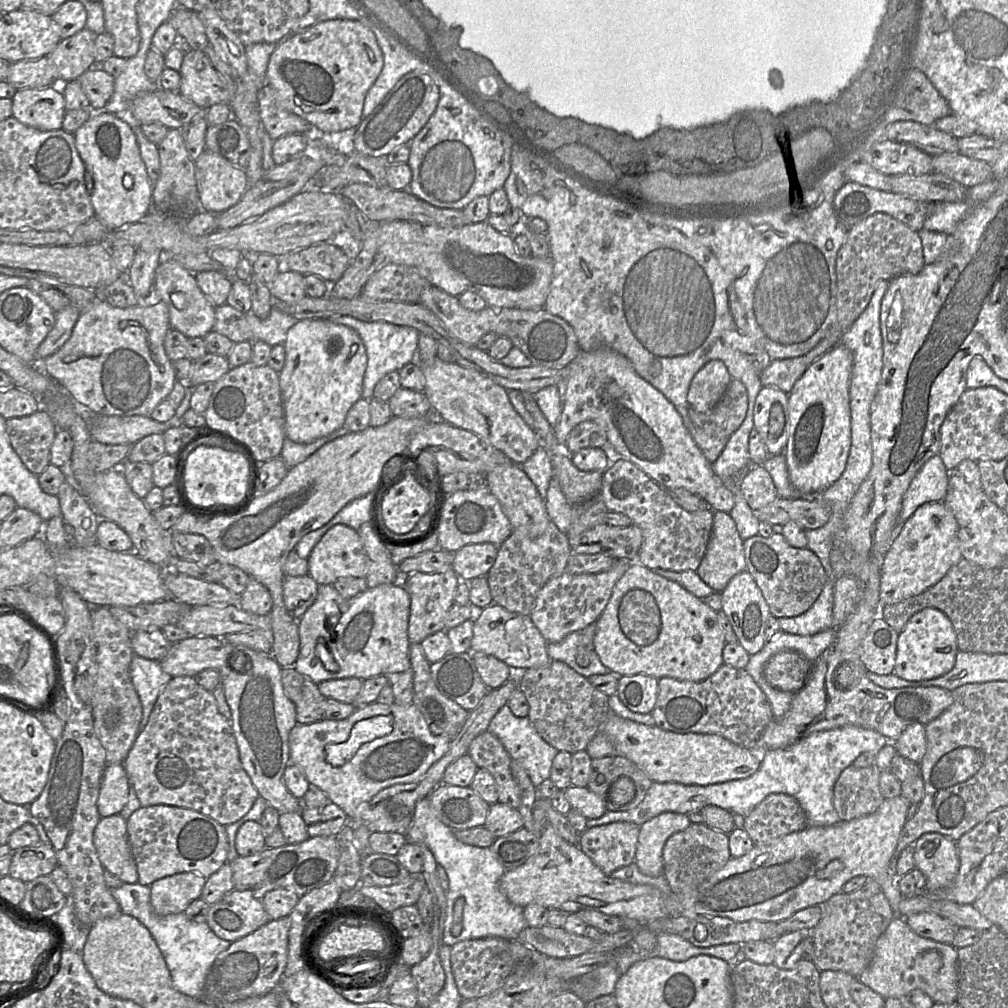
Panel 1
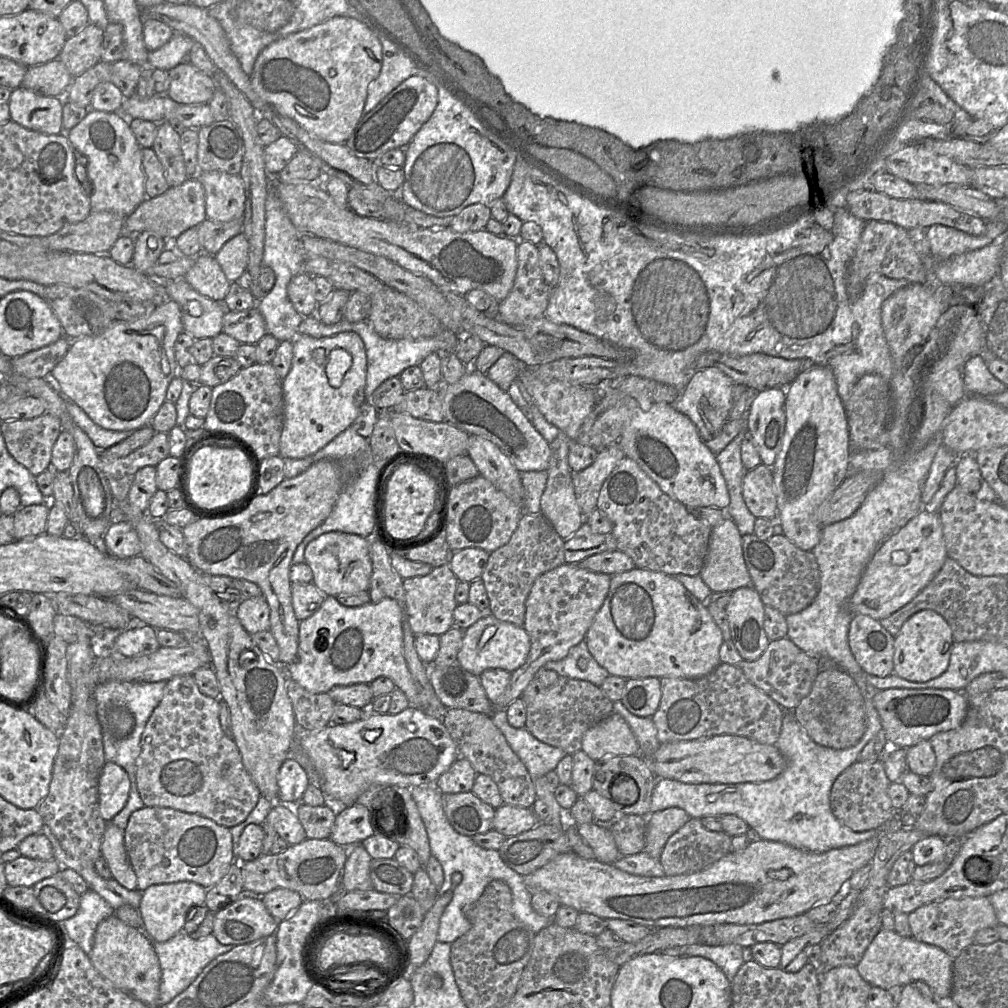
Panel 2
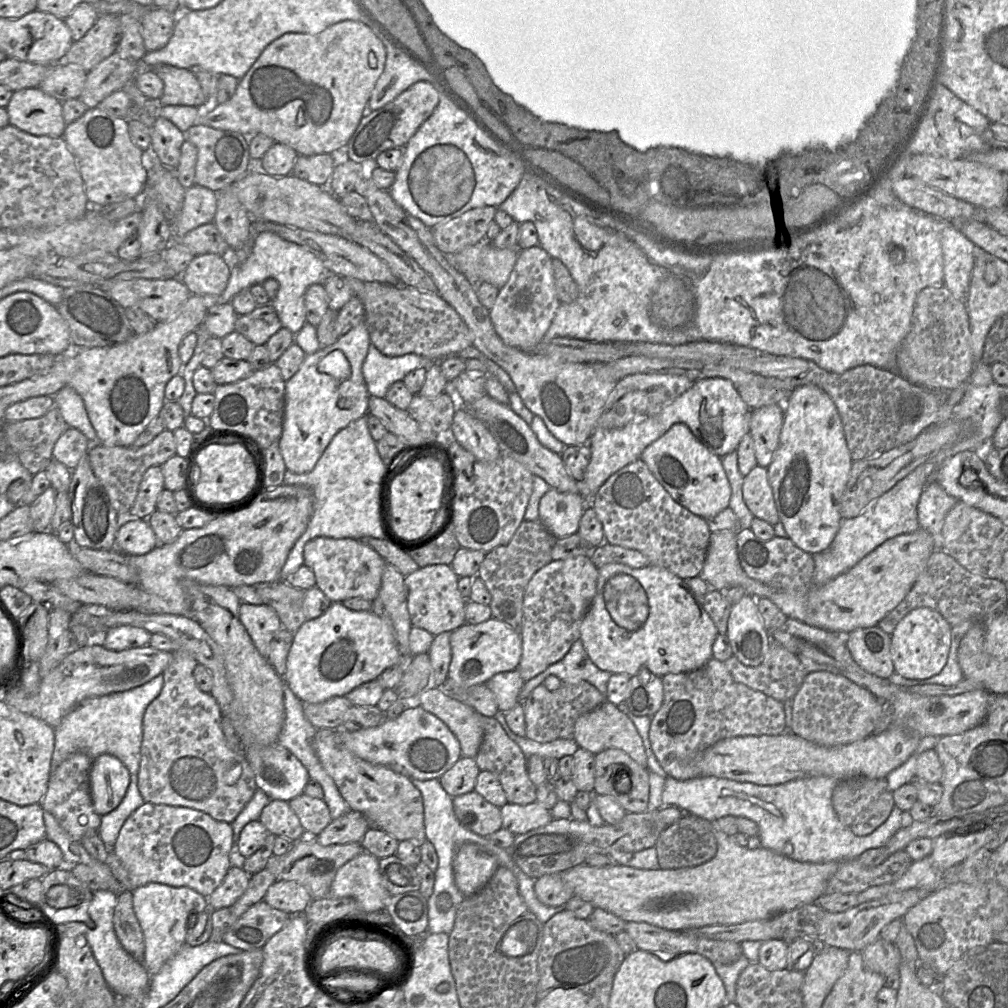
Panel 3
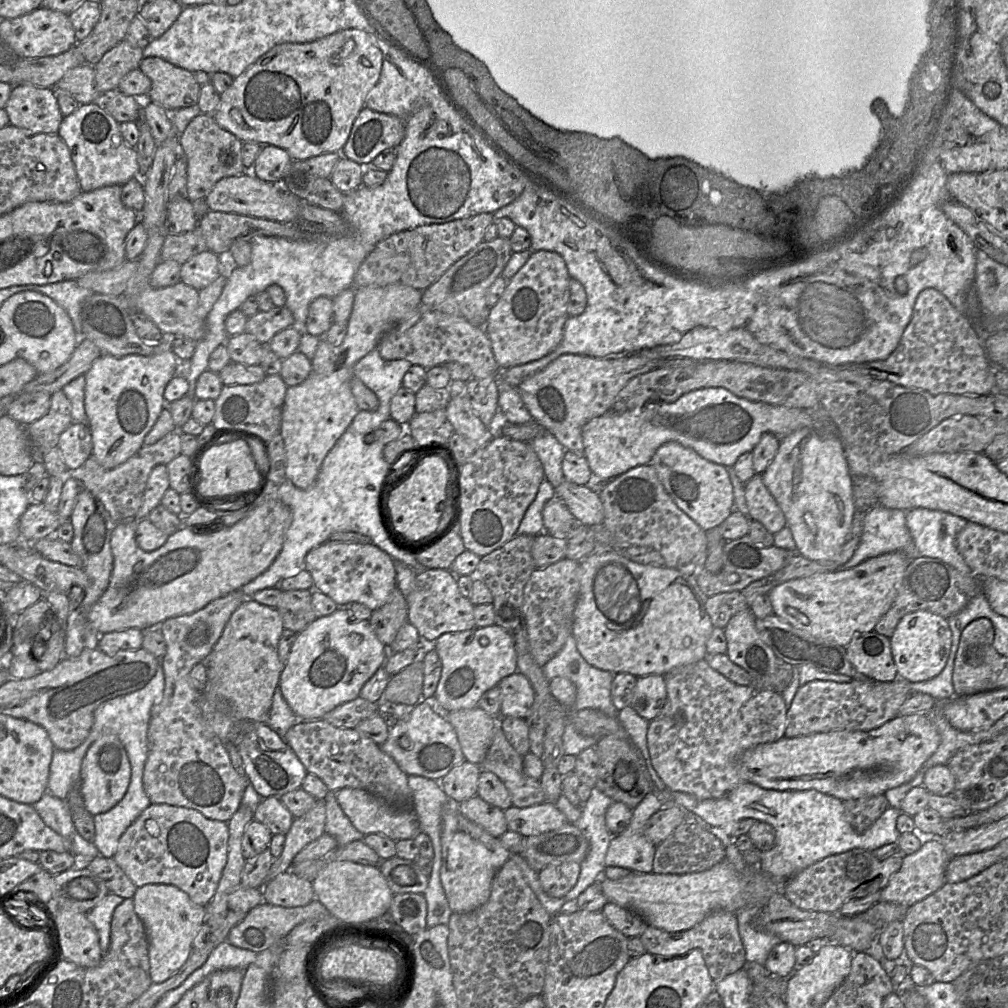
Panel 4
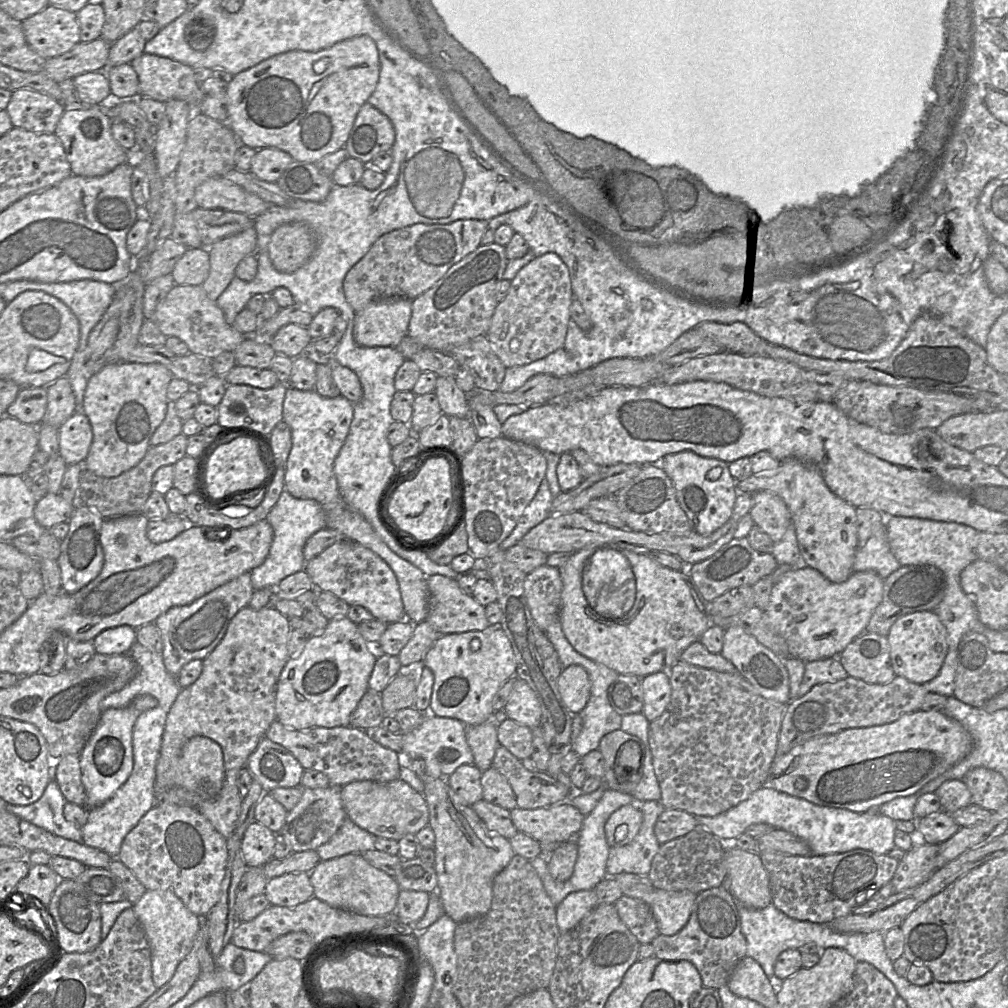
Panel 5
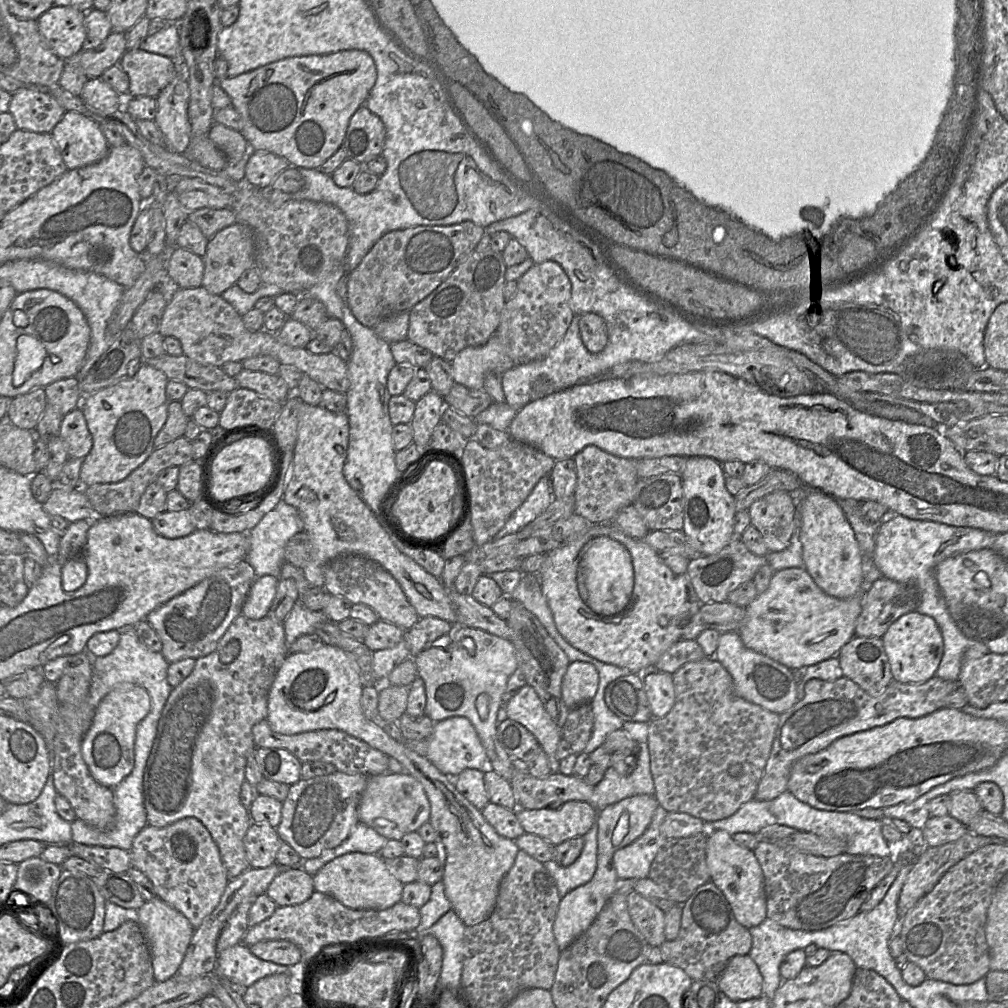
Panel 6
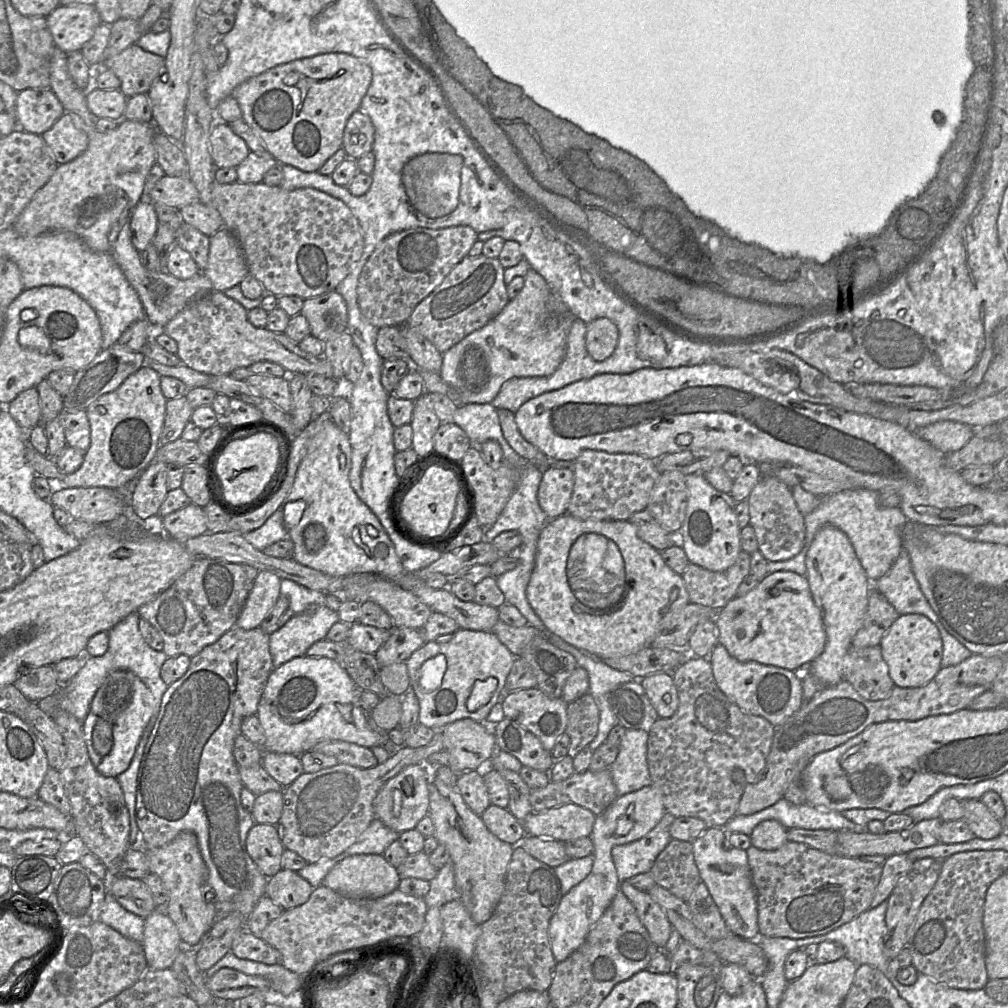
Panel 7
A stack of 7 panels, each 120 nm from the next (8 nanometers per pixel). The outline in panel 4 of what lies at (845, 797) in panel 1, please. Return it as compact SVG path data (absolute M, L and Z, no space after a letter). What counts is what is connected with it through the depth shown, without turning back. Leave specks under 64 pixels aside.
M885 794L843 802L844 816L857 833L865 832L889 808Z

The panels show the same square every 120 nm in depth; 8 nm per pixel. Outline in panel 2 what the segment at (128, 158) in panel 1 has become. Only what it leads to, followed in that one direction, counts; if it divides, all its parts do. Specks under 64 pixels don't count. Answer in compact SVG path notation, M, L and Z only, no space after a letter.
M89 109L88 115L79 124L77 124L74 128L70 129L69 131L65 132L71 146L73 147L76 155L78 156L78 179L80 180L81 184L82 184L82 179L84 180L85 184L87 184L84 176L84 171L85 171L88 180L92 185L92 191L90 196L90 206L92 212L111 211L118 213L124 217L128 217L147 198L145 192L145 173L143 170L143 163L142 163L143 148L141 148L140 145L138 144L135 135L130 128L129 119L136 119L136 118L128 118L127 116L124 116L119 112L109 113L109 112L101 112L98 110Z

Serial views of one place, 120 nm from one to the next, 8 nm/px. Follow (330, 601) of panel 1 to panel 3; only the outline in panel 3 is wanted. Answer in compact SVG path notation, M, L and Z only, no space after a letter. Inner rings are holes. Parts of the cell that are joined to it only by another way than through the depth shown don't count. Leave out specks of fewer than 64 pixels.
M332 602L323 615L306 620L294 633L284 681L301 702L316 704L332 697L345 696L356 687L377 679L386 669L396 665L405 666L406 661L396 646L394 629L389 620L384 620L372 611L353 611L342 602ZM430 687L422 691L416 700L422 708L446 724L458 739L464 757L476 756L483 741L483 715L450 697L443 688Z

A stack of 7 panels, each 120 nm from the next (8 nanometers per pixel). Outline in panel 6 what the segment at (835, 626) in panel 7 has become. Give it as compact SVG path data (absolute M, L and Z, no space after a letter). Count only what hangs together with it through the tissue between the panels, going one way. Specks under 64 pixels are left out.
M821 490L808 491L801 499L800 541L804 569L826 594L846 599L863 592L863 556L854 531L836 499Z

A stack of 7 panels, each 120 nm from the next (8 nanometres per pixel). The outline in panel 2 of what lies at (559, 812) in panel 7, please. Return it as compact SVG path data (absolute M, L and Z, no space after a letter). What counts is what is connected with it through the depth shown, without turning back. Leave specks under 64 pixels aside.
M502 804L495 809L492 827L506 838L517 836L534 828L539 820L532 808Z

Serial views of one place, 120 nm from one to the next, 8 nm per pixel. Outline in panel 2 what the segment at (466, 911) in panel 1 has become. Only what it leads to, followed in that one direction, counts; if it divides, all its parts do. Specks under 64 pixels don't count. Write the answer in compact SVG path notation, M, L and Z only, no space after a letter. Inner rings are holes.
M435 784L411 788L411 793L428 834L431 855L440 862L443 869L444 881L438 889L438 894L453 891L452 899L440 918L437 941L451 944L469 931L471 924L462 909L465 905L476 902L485 887L493 880L502 880L509 886L512 893L512 912L515 918L533 933L538 933L553 922L553 918L541 916L533 910L532 892L525 885L524 876L508 867L501 859L498 850L478 846L472 837L458 833L451 826L443 809L443 794ZM455 872L460 872L462 875L462 880L458 885L452 882L452 874Z

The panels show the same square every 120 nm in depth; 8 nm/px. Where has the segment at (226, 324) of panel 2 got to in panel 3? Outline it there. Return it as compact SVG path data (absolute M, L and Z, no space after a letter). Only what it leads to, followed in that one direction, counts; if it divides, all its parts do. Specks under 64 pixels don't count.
M271 304L257 306L251 313L238 316L235 322L235 331L255 345L265 345L281 328L280 319Z

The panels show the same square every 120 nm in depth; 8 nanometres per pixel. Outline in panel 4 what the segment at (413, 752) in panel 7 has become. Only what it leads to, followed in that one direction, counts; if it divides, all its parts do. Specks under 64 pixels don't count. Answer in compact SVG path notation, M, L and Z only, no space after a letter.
M317 800L314 807L301 817L294 818L281 855L273 860L266 883L281 873L290 870L294 857L309 843L325 833L326 807L323 800Z

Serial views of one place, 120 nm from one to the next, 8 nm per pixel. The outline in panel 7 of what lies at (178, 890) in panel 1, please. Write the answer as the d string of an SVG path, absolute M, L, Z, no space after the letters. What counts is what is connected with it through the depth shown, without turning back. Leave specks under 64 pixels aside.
M157 908L147 918L143 932L143 948L149 969L171 968L183 943L169 916Z

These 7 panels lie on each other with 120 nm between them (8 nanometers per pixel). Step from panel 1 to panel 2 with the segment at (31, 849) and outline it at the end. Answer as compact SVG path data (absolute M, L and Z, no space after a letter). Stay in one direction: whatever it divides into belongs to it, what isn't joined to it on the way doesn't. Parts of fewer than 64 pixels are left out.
M20 856L4 864L8 886L33 887L36 883L59 873L61 865L56 859L47 861Z

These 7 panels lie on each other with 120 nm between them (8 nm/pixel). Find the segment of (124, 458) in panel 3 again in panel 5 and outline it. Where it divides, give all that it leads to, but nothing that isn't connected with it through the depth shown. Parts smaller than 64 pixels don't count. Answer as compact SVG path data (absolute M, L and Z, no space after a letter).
M181 433L166 443L150 446L143 459L136 466L117 477L97 476L82 465L77 504L83 504L93 509L104 520L141 513L152 492L154 473L160 467L174 465L186 456L187 443L188 437Z

